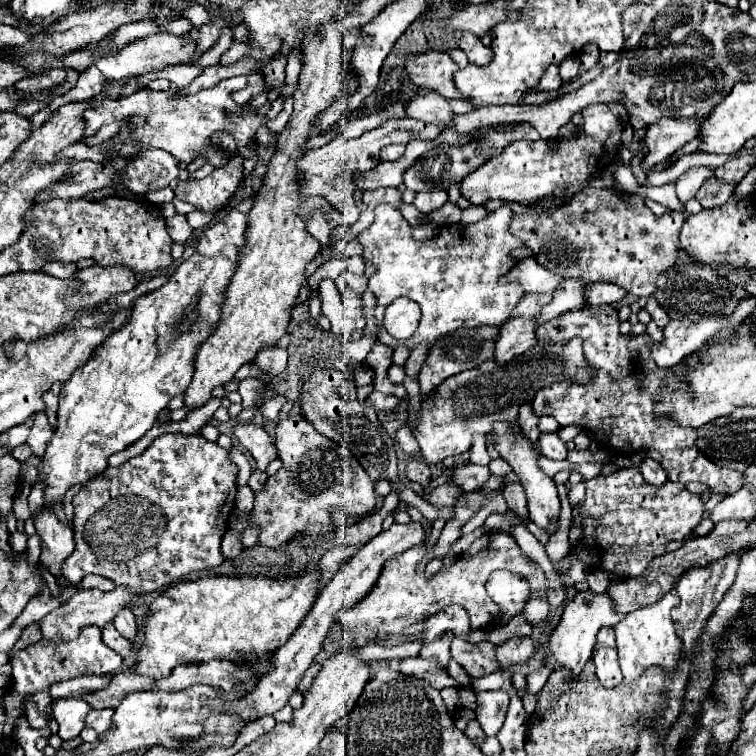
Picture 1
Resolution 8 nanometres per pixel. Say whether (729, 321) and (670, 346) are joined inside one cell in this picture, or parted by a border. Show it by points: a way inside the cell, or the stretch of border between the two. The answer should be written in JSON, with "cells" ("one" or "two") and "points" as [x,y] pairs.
{"cells":"one","points":[[690,342]]}

